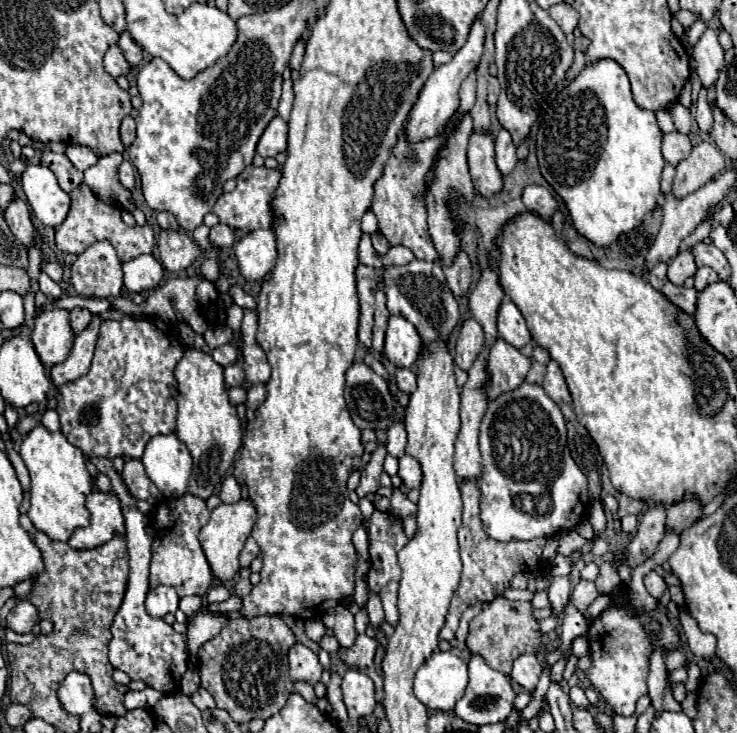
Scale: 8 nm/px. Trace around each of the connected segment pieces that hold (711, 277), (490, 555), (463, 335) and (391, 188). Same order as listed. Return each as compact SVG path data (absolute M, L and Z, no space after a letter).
M700 267L696 271L696 275L694 275L696 291L704 291L704 287L708 287L714 281L718 281L718 275L716 275L716 271L712 267Z
M462 481L460 491L462 491L462 503L464 503L462 527L458 529L462 577L460 577L458 589L454 591L452 605L450 605L450 611L448 611L448 617L446 617L446 625L440 631L440 639L444 639L444 641L454 639L460 617L470 605L486 603L486 601L492 601L492 599L500 597L500 593L506 587L510 587L510 581L518 571L540 571L544 567L544 563L540 561L540 553L546 545L544 539L508 541L508 543L500 543L496 539L490 539L484 533L484 527L480 523L480 491L478 491L476 481Z
M466 319L462 323L458 341L456 341L456 357L454 363L468 371L472 367L472 363L476 361L476 357L480 355L480 351L484 349L484 331L482 325L476 319Z
M400 133L396 147L392 149L390 159L386 161L384 175L374 185L374 199L372 199L372 211L378 217L378 229L388 239L390 245L404 245L408 247L416 259L424 261L436 261L438 253L434 249L434 243L428 235L426 227L426 207L424 207L424 175L428 173L430 165L434 163L434 157L438 153L438 147L442 145L444 137L432 137L420 143L408 143L404 133Z

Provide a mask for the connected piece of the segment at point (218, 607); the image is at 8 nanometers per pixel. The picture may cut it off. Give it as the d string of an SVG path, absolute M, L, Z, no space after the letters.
M232 595L228 601L222 603L210 603L210 611L238 611L242 607L242 599Z

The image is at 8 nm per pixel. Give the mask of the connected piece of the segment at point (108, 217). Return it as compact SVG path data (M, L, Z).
M80 185L78 189L74 189L70 193L72 197L72 207L70 207L70 213L68 217L64 219L62 225L56 227L56 247L64 253L74 253L74 255L80 255L84 253L92 243L96 241L110 241L120 257L120 261L128 261L128 259L134 259L138 255L144 255L144 253L152 253L154 251L154 231L150 225L144 225L144 227L128 227L122 217L120 217L120 207L116 207L114 203L104 203L100 201L88 185Z

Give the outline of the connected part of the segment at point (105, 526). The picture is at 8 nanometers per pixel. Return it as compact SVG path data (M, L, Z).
M92 491L86 497L86 509L90 511L90 521L86 527L80 527L74 531L74 535L70 537L68 545L72 549L94 549L106 541L110 541L114 537L114 533L124 535L124 515L122 515L122 507L118 503L118 499L112 493L100 493L100 491Z

